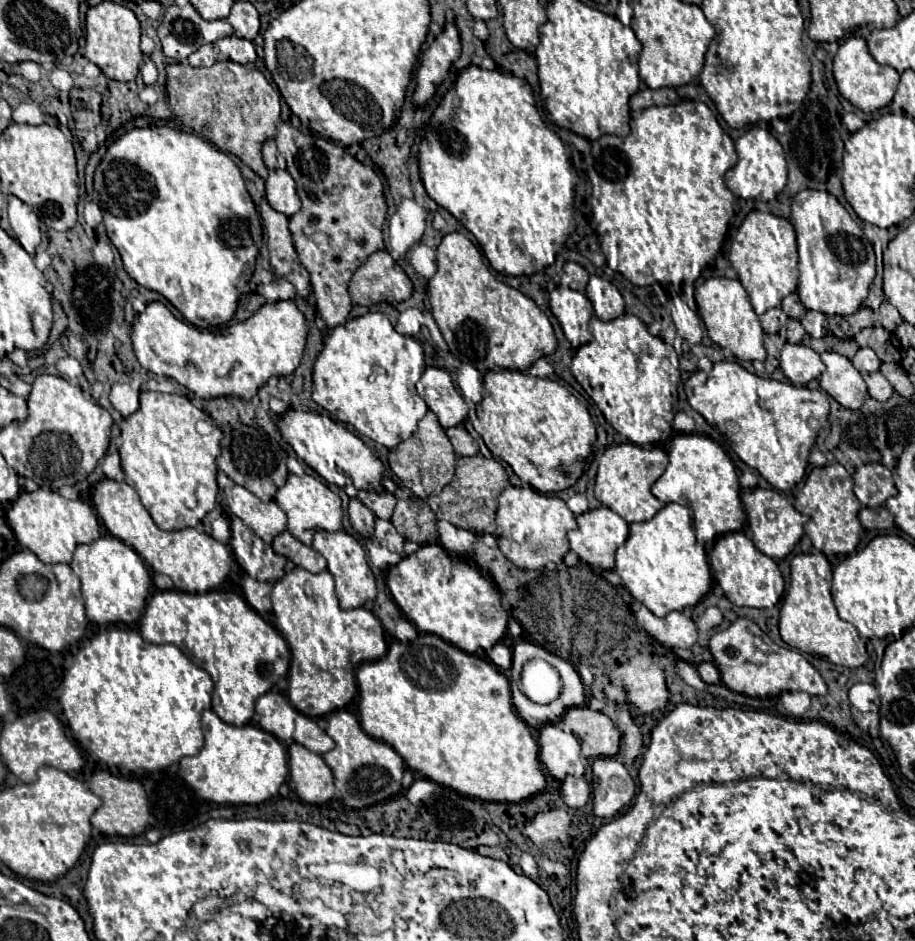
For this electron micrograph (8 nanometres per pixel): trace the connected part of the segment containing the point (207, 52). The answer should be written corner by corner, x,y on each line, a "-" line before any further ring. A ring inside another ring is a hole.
204,45
188,57
188,63
192,67
210,67
216,61
218,61
218,51
214,49
214,45

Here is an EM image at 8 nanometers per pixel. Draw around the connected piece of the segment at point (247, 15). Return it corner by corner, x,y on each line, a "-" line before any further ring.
236,1
230,15
228,15
228,21
234,27
236,37
244,37
244,39
252,41
260,31
258,11
248,1

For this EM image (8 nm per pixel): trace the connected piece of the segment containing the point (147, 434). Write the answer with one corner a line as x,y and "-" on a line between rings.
144,391
140,393
138,411
126,417
120,429
120,459
126,483
140,495
154,523
164,531
196,527
216,505
216,457
222,439
218,425
186,397

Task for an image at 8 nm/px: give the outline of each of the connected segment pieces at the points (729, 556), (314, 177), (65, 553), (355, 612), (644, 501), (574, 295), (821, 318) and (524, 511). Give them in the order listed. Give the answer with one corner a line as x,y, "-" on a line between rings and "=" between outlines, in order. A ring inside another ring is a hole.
740,531
722,535
716,541
710,553
710,567
726,599
738,607
756,607
756,609
774,607
784,593
784,579
778,565
770,557
760,553
754,547
754,543
=
288,123
278,125
276,147
284,155
288,173
296,181
302,209
290,217
290,233
300,263
310,273
312,295
322,313
328,331
342,325
352,309
348,283
358,267
370,255
384,249
382,225
388,205
384,201
384,185
368,165
348,155
344,147
320,137
306,135
=
38,489
34,493
22,491
8,509
6,517
18,543
36,553
44,563
70,563
78,545
92,543
100,537
98,517
90,503
72,501
46,489
=
300,567
286,573
284,579
274,585
272,607
274,607
274,625
276,625
278,633
286,639
286,643
292,651
290,687
288,687
288,699
292,701
292,705
308,717
322,717
336,709
346,707
358,691
356,667
360,667
360,663
366,663
372,659
382,659
384,651
388,649
380,619
362,607
352,609
352,611
342,611
338,605
336,593
334,593
332,575
328,571
314,575
=
632,443
612,445
604,451
604,455
600,459
594,495
604,507
612,509
614,513
618,513
628,523
648,521
664,507
664,503
658,501
650,493
650,487
664,473
666,465
668,465
668,455
658,447
646,449
646,447
632,445
=
556,287
550,293
548,303
572,347
580,347
592,341
592,335
588,331
588,323
592,319
592,303
588,303
588,297
584,293
=
806,311
806,315
802,317
802,327
806,329
808,335
812,337
824,337
828,333
828,319
824,313
818,313
818,311
=
506,487
498,497
496,541
500,551
516,567
542,569
548,563
560,563
570,549
566,533
576,527
574,513
560,497
550,497
524,487

